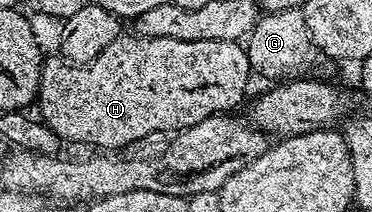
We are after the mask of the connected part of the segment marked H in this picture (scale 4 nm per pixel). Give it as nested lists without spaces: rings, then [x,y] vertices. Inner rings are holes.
[[[130,32],[112,40],[96,60],[86,66],[75,66],[61,57],[47,57],[42,63],[41,84],[38,86],[36,107],[41,121],[62,140],[87,142],[94,148],[130,146],[149,134],[161,130],[177,132],[213,114],[234,112],[246,94],[246,85],[252,79],[250,61],[245,45],[224,40],[168,40],[167,38],[140,38]]]

